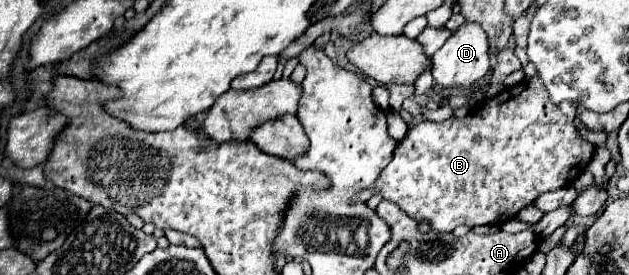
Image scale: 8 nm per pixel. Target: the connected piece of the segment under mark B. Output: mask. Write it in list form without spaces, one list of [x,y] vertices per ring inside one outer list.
[[[532,77],[532,79],[524,79],[522,83],[514,85],[514,87],[508,87],[504,89],[500,95],[492,97],[492,99],[486,99],[484,103],[480,103],[478,109],[474,109],[470,115],[462,117],[462,119],[446,119],[442,123],[434,123],[434,121],[422,121],[414,127],[408,129],[406,137],[402,141],[398,141],[398,147],[394,151],[394,159],[388,163],[388,167],[384,167],[378,183],[374,183],[372,189],[366,189],[362,193],[358,193],[354,197],[354,201],[368,201],[372,197],[372,193],[380,191],[384,199],[396,203],[400,209],[404,209],[410,217],[422,221],[422,219],[428,219],[434,227],[434,231],[438,233],[452,233],[458,225],[468,225],[468,227],[474,227],[474,225],[492,225],[492,223],[498,223],[502,225],[504,221],[512,219],[522,207],[526,205],[532,205],[542,193],[548,193],[548,191],[556,191],[556,189],[562,189],[562,187],[570,187],[572,185],[572,179],[576,179],[584,167],[588,165],[588,161],[592,159],[594,155],[594,145],[590,145],[588,141],[580,139],[578,131],[576,131],[576,125],[574,125],[574,119],[576,119],[576,105],[572,103],[560,103],[560,105],[554,105],[550,103],[548,99],[548,91],[546,87],[542,85],[542,81],[538,77]]]

